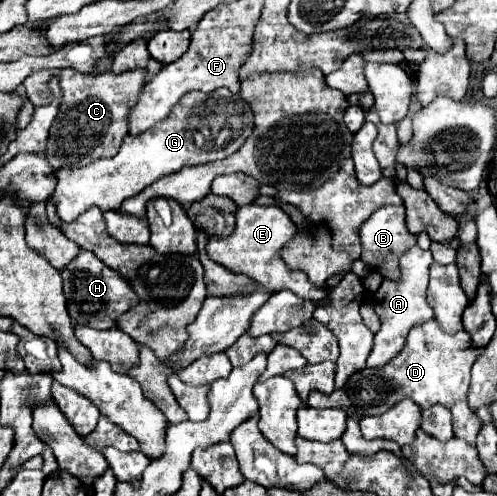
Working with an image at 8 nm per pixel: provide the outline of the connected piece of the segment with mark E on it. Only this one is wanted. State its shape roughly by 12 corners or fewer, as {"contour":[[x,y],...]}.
{"contour":[[251,203],[207,255],[271,293],[319,301],[327,289],[289,269],[281,249],[297,227],[283,209]]}

